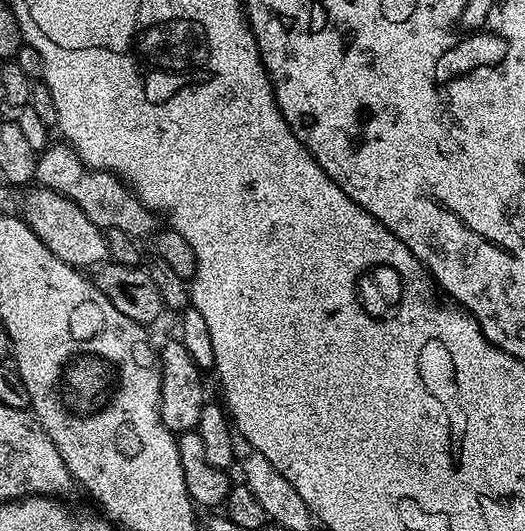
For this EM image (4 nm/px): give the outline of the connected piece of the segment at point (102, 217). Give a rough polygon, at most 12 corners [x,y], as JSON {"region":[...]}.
{"region":[[67,144],[39,154],[35,180],[78,203],[102,231],[142,239],[152,210],[116,174]]}

